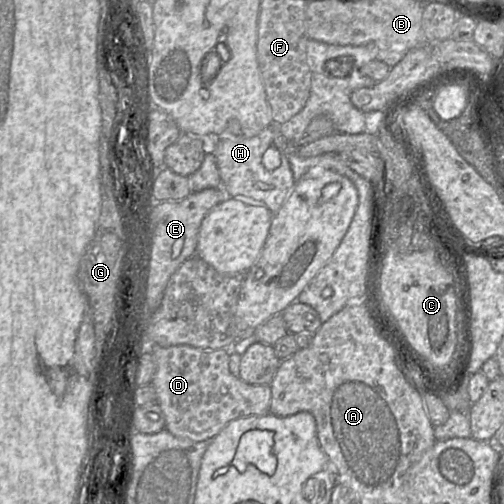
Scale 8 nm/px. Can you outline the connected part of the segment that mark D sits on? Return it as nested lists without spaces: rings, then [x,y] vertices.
[[[188,345],[143,346],[142,351],[152,351],[156,372],[151,382],[157,403],[165,417],[165,430],[178,438],[201,442],[215,438],[232,420],[260,416],[269,413],[271,402],[270,385],[251,385],[231,374],[229,370],[229,350],[205,350]]]

